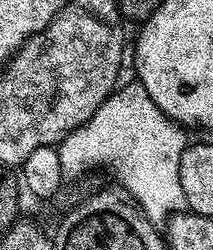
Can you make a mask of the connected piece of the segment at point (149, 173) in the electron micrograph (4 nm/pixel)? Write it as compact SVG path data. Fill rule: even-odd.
M135 80L113 91L89 121L57 145L58 161L66 182L101 164L113 169L118 184L130 193L136 206L154 223L186 208L180 181L181 153L187 144L184 128L169 118Z

